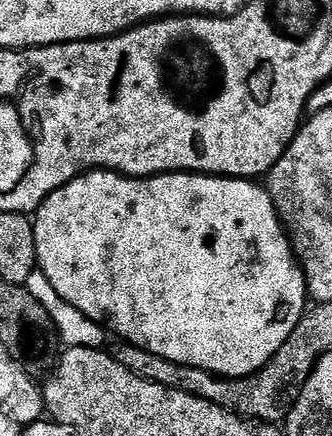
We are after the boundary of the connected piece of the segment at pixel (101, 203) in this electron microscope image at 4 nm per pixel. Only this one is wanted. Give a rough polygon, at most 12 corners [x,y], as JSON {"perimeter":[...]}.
{"perimeter":[[84,172],[32,219],[91,325],[228,380],[306,276],[253,179]]}

